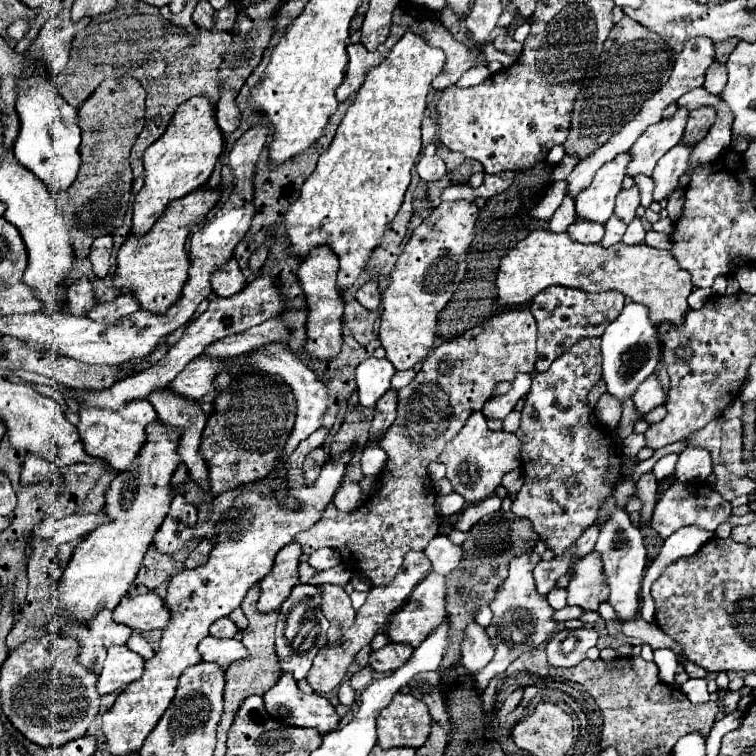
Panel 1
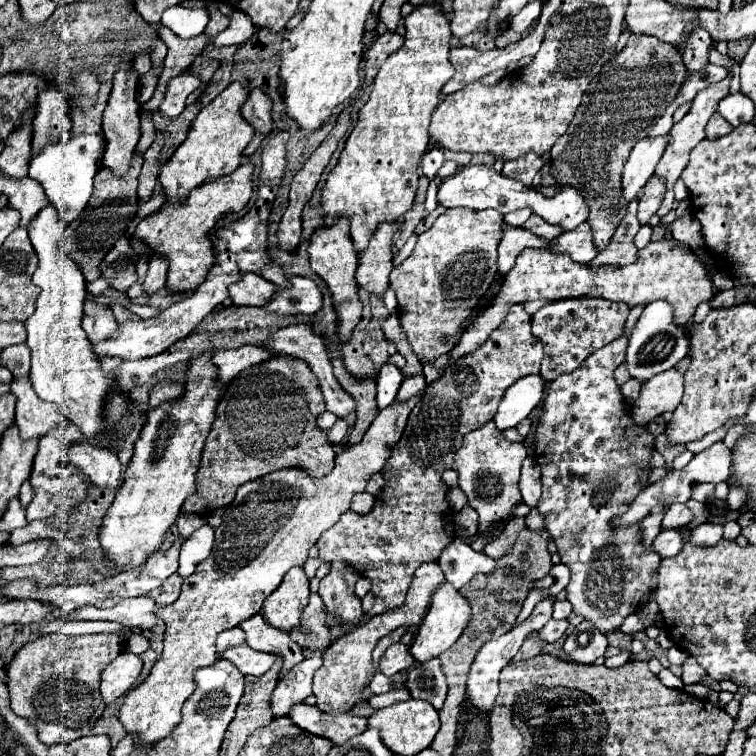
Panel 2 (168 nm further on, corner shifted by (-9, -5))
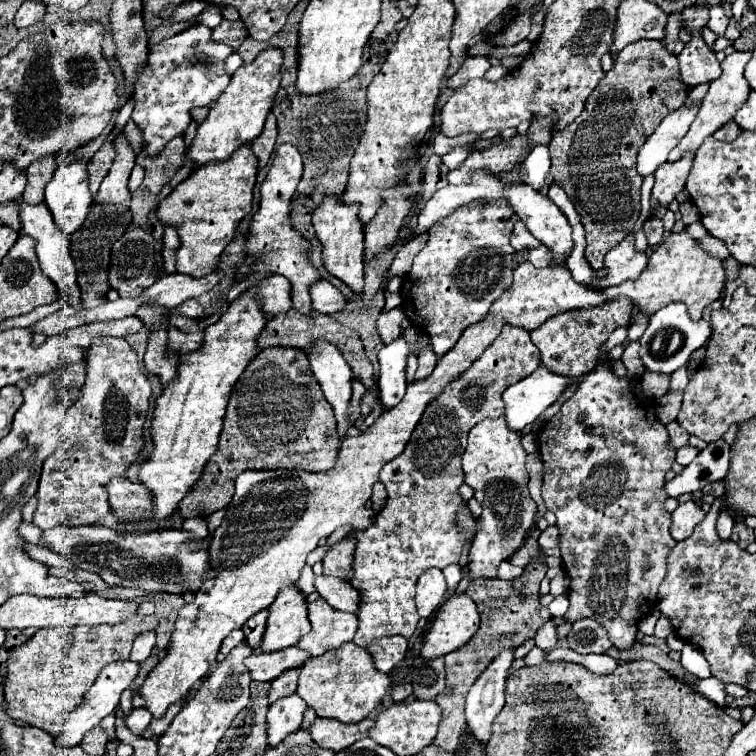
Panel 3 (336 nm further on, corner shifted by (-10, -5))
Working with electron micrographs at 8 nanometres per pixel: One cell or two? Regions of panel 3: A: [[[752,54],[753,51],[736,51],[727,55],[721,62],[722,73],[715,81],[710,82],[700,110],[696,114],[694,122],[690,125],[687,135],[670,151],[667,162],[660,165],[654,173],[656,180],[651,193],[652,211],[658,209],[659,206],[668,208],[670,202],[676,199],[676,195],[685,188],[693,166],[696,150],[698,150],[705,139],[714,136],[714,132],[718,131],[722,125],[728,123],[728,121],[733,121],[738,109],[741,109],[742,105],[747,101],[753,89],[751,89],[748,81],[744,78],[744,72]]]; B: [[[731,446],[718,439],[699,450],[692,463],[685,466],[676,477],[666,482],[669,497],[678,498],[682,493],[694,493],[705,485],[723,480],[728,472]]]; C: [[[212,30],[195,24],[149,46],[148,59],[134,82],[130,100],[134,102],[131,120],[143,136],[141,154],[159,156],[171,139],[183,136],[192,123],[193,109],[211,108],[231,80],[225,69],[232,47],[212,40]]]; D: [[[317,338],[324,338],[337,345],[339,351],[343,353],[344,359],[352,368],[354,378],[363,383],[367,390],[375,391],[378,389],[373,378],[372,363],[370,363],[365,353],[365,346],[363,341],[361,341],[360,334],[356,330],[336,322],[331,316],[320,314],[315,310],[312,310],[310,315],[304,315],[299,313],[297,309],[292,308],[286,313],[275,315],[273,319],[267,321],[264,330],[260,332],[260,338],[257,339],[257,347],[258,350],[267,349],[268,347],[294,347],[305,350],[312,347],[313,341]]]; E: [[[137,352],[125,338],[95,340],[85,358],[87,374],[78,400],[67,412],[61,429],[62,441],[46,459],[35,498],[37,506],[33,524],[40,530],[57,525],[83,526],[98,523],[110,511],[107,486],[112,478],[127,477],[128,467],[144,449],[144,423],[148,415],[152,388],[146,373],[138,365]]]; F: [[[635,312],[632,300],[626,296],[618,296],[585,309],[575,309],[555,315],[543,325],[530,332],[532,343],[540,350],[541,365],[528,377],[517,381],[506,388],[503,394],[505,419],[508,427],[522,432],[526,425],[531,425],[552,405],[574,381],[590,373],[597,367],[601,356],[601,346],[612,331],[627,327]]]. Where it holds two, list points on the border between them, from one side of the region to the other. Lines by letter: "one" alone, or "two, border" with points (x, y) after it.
A: two, border (694, 152), (684, 152), (676, 160), (667, 162)
B: one
C: one
D: one
E: one
F: two, border (541, 364), (543, 363), (556, 373), (570, 376), (574, 380)

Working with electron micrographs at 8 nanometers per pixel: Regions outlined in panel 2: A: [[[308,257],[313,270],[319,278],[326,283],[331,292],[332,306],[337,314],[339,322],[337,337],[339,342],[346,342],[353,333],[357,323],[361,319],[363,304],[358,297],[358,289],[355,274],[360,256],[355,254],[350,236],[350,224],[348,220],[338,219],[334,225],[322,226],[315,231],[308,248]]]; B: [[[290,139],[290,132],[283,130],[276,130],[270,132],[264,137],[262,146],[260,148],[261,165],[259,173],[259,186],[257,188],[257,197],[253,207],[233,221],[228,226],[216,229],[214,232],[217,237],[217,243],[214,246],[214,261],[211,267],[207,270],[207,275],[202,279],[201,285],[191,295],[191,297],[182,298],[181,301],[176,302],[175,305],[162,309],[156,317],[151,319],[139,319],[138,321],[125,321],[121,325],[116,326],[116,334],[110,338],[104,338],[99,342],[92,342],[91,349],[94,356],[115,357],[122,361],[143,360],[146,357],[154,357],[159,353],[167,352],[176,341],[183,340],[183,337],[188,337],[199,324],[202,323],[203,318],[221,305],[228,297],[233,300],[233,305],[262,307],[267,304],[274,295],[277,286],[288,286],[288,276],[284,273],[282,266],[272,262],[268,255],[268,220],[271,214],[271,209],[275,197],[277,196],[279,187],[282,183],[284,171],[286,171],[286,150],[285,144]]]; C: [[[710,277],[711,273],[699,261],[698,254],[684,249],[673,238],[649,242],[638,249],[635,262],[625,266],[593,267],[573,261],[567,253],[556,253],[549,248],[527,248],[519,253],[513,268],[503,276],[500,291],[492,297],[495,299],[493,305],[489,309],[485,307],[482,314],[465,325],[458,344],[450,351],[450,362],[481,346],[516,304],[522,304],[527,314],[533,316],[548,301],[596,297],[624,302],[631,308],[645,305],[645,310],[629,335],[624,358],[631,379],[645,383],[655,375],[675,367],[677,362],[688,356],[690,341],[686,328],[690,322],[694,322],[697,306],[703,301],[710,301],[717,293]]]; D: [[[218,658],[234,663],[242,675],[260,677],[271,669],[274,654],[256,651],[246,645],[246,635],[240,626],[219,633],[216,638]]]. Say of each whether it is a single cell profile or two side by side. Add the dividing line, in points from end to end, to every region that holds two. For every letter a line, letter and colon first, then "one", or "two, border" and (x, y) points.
A: one
B: two, border (276, 286), (257, 272), (247, 271), (227, 288), (229, 296)
C: two, border (645, 306), (656, 299), (664, 300), (671, 307), (673, 321), (678, 326), (685, 328)
D: two, border (245, 643), (228, 646), (218, 654)

